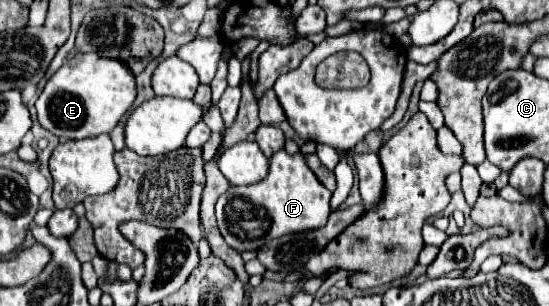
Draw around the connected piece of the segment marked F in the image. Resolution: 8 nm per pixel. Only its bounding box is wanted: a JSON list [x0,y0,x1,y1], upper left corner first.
[216,150,330,252]

